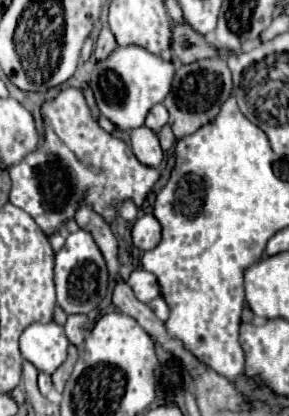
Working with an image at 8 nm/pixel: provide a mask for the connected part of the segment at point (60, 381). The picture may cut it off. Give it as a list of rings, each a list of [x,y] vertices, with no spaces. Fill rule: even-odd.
[[[71,344],[69,346],[69,354],[67,354],[67,360],[51,374],[51,378],[53,378],[53,384],[55,384],[55,388],[61,392],[63,390],[63,386],[65,386],[65,382],[67,382],[67,378],[71,376],[71,370],[73,370],[73,366],[75,366],[75,362],[77,362],[77,348]]]

